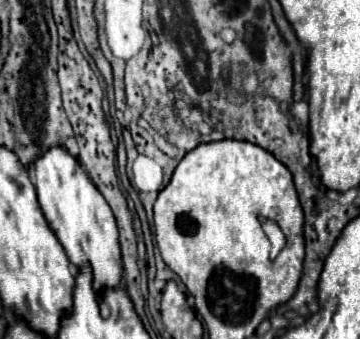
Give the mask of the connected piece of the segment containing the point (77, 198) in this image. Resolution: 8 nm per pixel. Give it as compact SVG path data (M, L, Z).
M61 145L47 149L35 159L33 167L39 205L57 239L61 241L69 261L75 267L81 267L85 261L91 263L95 289L117 287L121 281L121 251L115 217L99 189L93 185L93 181L89 181L85 167Z

